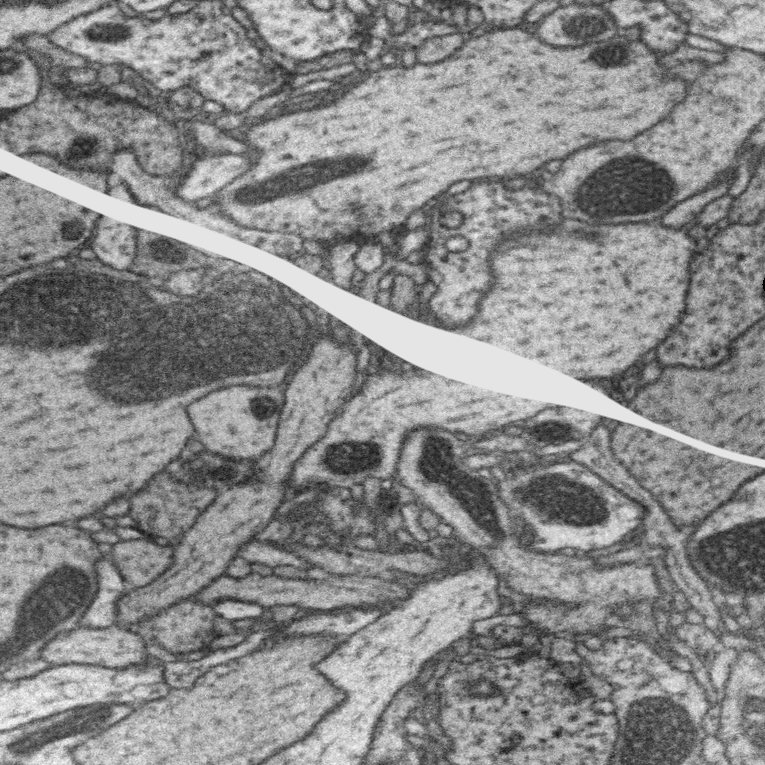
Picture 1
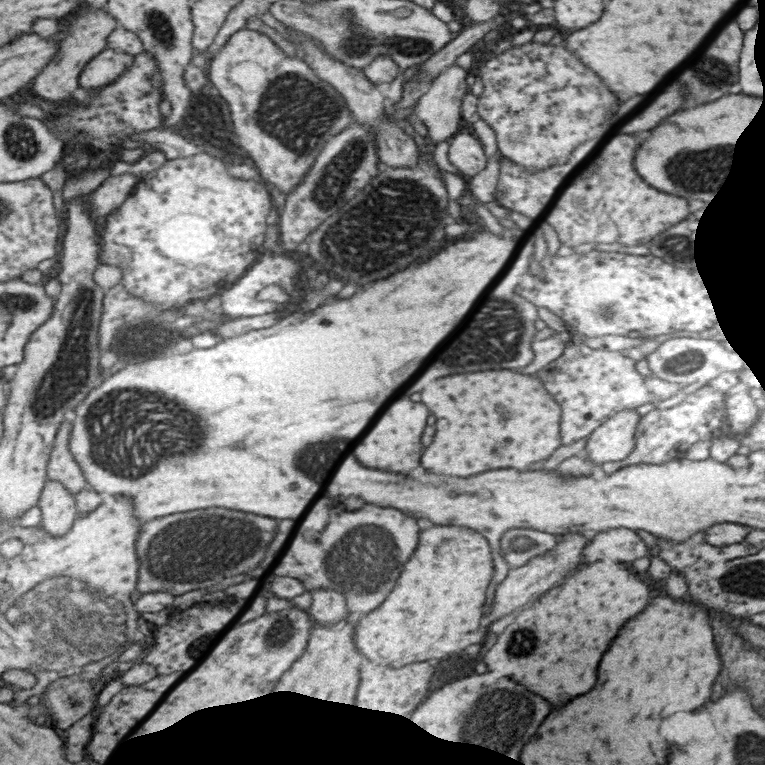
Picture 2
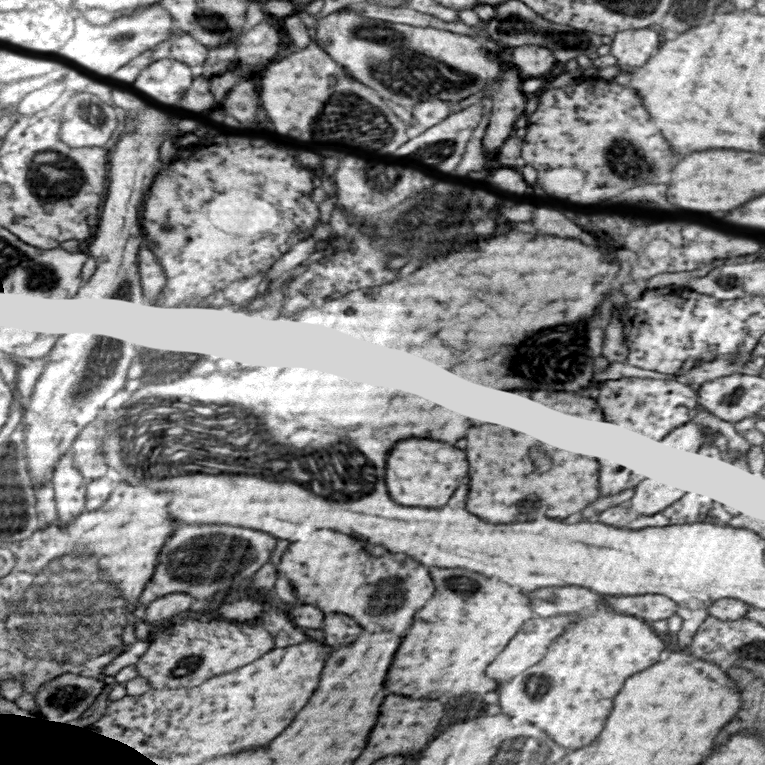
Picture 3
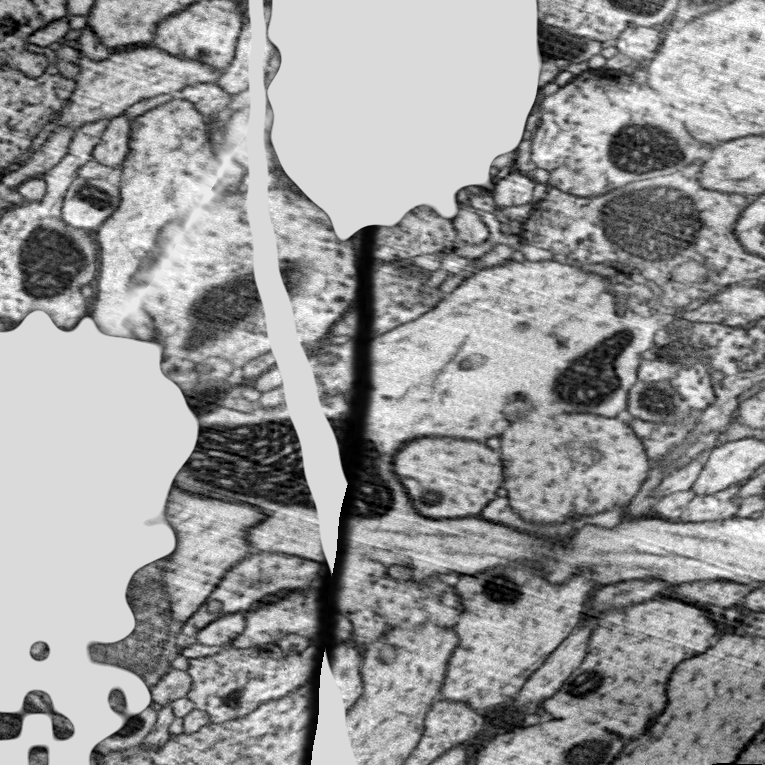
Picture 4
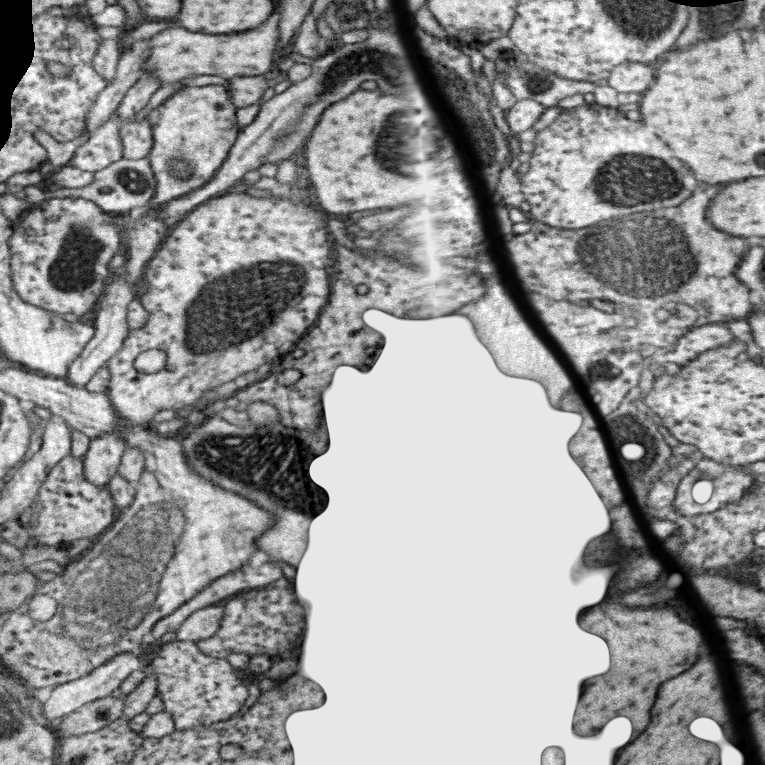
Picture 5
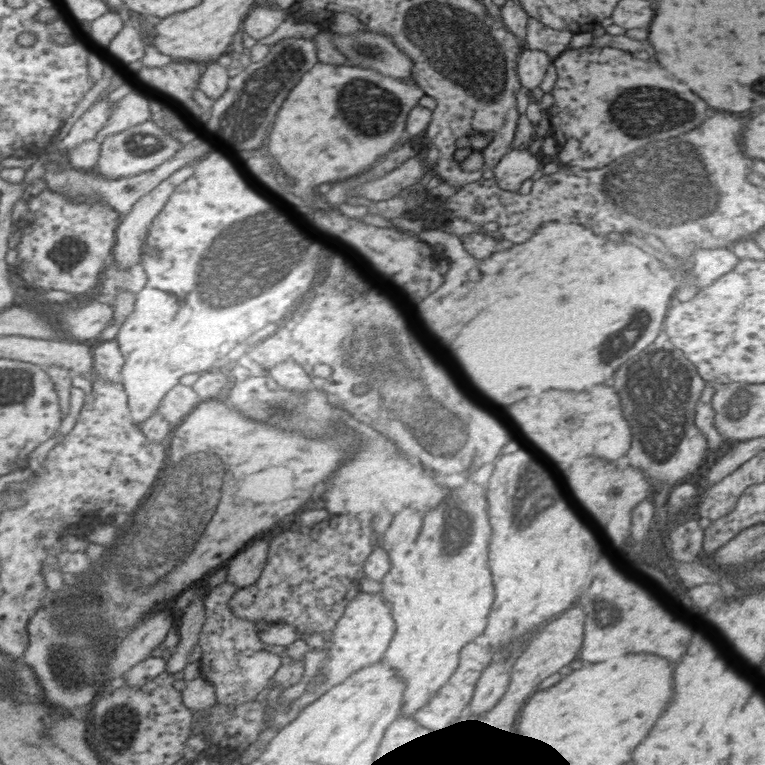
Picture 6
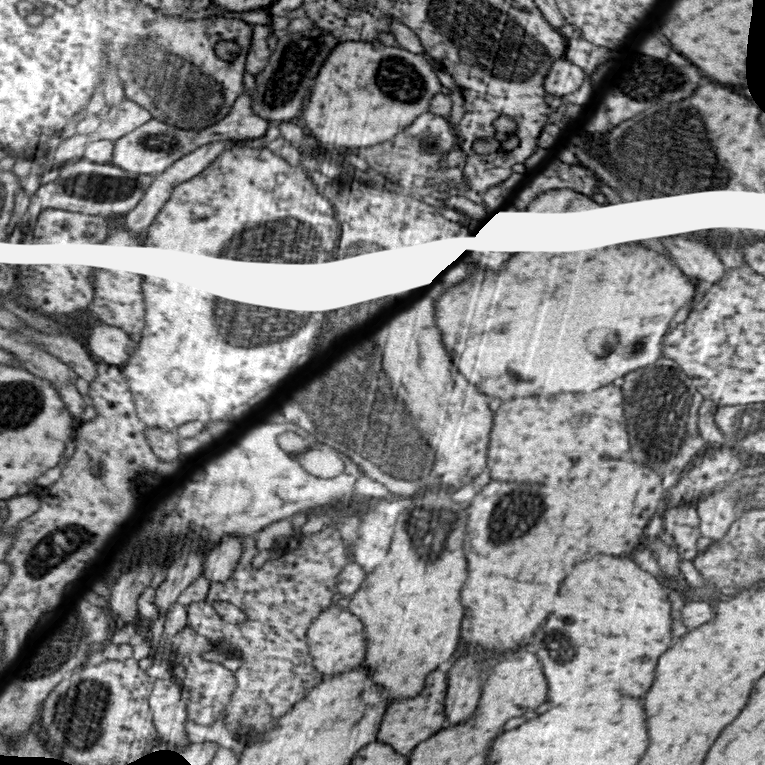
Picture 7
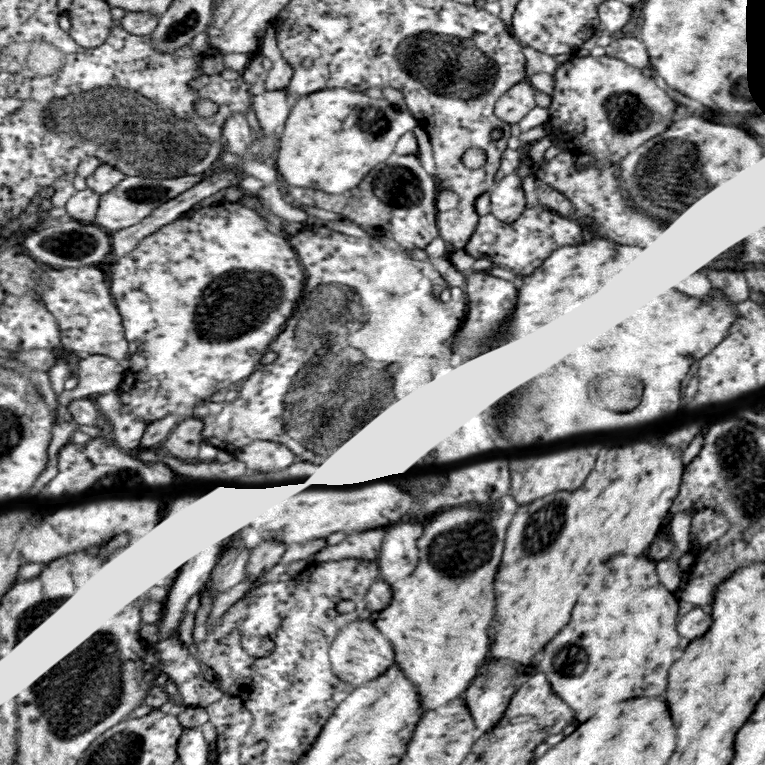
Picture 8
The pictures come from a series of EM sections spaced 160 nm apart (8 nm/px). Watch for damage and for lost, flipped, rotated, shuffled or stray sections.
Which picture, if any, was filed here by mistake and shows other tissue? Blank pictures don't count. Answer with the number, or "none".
1

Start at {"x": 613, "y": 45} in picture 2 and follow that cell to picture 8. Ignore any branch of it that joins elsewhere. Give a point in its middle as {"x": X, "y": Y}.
{"x": 722, "y": 21}

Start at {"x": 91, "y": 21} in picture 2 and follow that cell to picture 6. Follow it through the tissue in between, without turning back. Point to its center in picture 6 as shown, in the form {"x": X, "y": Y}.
{"x": 131, "y": 111}

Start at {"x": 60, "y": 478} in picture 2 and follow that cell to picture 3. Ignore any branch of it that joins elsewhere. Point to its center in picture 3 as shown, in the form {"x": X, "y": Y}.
{"x": 87, "y": 451}

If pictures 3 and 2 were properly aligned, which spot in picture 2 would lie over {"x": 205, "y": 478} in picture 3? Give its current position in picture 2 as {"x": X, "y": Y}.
{"x": 191, "y": 464}

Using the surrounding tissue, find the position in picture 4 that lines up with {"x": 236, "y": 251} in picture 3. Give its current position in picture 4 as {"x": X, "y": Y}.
{"x": 251, "y": 320}

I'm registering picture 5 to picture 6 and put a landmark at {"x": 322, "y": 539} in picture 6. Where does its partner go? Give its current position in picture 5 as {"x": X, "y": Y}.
{"x": 289, "y": 591}

